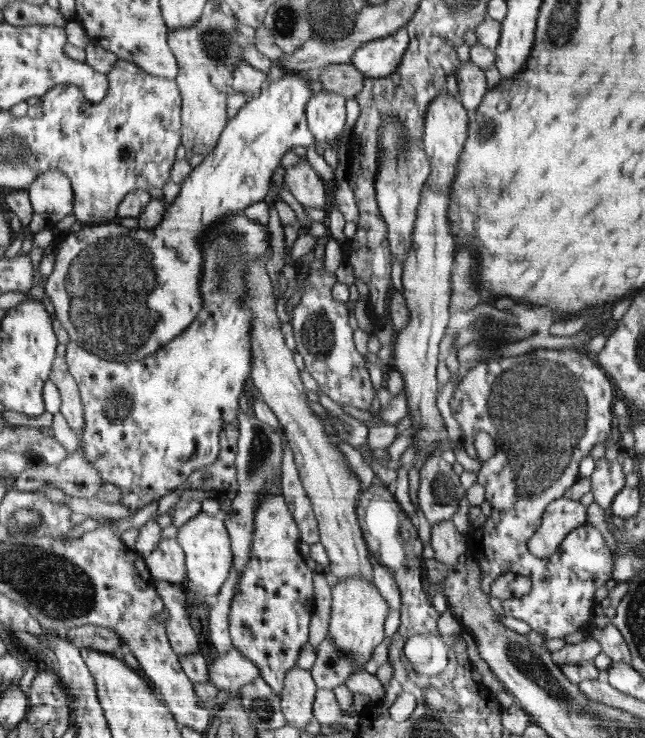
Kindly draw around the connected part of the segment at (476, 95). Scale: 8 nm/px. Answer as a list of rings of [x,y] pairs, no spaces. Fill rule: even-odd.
[[[461,60],[455,78],[459,86],[459,99],[462,100],[463,107],[468,112],[475,113],[480,103],[483,102],[484,95],[489,91],[488,82],[484,78],[484,70],[471,60]]]

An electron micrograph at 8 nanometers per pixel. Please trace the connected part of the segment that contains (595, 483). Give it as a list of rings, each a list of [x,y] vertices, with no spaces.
[[[606,457],[595,460],[594,471],[591,474],[591,494],[604,512],[610,512],[612,502],[621,488],[626,486],[622,465],[617,460],[610,462]]]

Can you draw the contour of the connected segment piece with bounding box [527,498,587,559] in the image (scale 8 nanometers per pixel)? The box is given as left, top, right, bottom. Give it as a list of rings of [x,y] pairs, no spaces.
[[[568,498],[558,499],[544,512],[541,527],[528,541],[527,547],[534,556],[546,559],[556,552],[558,544],[568,532],[586,525],[586,506]]]

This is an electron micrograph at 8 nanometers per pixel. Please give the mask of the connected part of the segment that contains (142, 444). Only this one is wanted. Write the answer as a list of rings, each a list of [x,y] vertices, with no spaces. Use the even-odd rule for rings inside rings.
[[[240,211],[232,218],[224,219],[202,243],[203,278],[199,292],[202,292],[203,295],[203,308],[200,310],[198,316],[196,316],[194,322],[190,324],[190,327],[184,330],[178,338],[172,339],[164,348],[156,351],[155,355],[150,355],[146,359],[136,360],[136,362],[126,364],[103,360],[102,357],[95,356],[95,353],[88,352],[87,349],[82,348],[74,341],[67,344],[66,364],[68,364],[68,372],[72,374],[76,386],[78,386],[80,400],[82,400],[82,412],[84,412],[82,417],[84,427],[82,427],[80,443],[82,443],[85,457],[87,461],[90,462],[90,465],[99,472],[103,483],[111,482],[120,487],[120,492],[122,492],[120,506],[130,508],[130,512],[132,512],[133,515],[138,514],[143,508],[150,507],[151,504],[158,504],[163,496],[174,492],[180,492],[183,483],[192,472],[214,464],[220,450],[218,435],[220,435],[220,432],[224,431],[224,427],[226,427],[228,423],[237,420],[240,396],[245,394],[244,388],[246,388],[246,380],[248,380],[248,376],[250,376],[250,370],[254,367],[254,358],[252,357],[251,349],[251,326],[255,316],[250,309],[244,308],[241,305],[241,298],[247,296],[245,275],[247,275],[249,264],[255,260],[256,256],[264,256],[266,248],[269,246],[266,229],[259,221],[248,219],[248,216]]]

